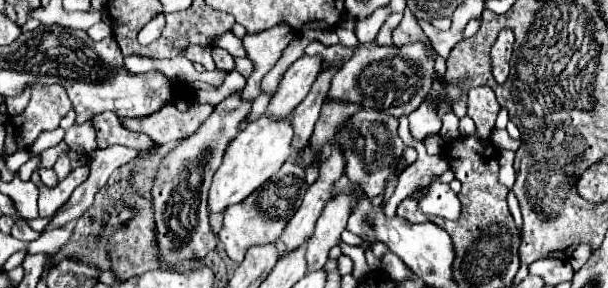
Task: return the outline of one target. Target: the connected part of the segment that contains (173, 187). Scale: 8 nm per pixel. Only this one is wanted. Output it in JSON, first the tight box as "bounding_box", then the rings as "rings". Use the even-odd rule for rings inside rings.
{"bounding_box":[151,93,251,269],"rings":[[[239,93],[223,99],[215,113],[187,139],[183,139],[171,153],[167,153],[159,165],[151,195],[153,195],[153,213],[157,229],[157,255],[163,269],[175,269],[183,259],[203,261],[211,249],[217,245],[217,237],[209,229],[209,211],[205,207],[205,195],[211,183],[213,173],[221,165],[227,145],[241,131],[241,123],[251,113],[251,101],[243,101]],[[197,191],[197,195],[191,195]]]}

